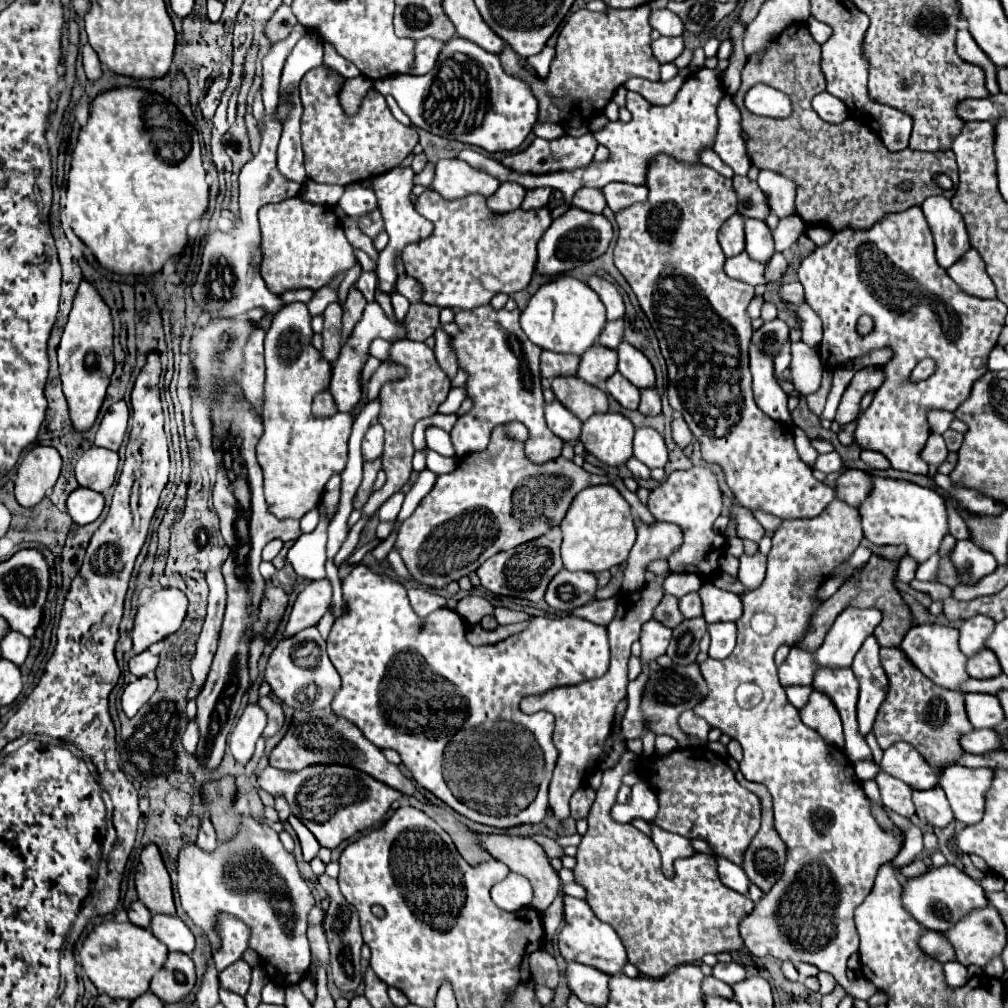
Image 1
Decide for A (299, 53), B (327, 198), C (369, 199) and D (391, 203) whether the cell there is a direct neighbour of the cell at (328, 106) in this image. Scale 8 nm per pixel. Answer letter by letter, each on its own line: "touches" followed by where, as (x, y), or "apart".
A: touches (307, 72)
B: touches (325, 183)
C: touches (351, 183)
D: touches (383, 172)

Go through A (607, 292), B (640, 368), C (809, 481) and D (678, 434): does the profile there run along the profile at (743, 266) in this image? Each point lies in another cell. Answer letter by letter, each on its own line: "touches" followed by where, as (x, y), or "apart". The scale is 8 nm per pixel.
A: apart
B: apart
C: touches (733, 278)
D: apart

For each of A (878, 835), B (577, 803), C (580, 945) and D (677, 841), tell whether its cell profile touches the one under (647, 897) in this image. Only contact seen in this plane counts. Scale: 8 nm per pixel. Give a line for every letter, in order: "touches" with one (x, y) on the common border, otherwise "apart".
A: touches (739, 924)
B: touches (592, 804)
C: touches (609, 925)
D: touches (674, 861)

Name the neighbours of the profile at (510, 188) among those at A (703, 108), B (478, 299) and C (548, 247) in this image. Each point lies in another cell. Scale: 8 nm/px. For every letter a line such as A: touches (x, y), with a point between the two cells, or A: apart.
A: touches (515, 183)
B: touches (497, 212)
C: apart

